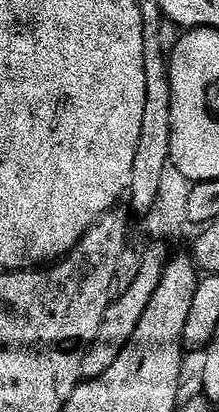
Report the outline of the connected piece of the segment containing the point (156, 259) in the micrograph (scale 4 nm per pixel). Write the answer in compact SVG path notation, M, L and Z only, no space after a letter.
M150 241L147 246L142 251L142 266L140 266L135 281L125 293L109 302L106 313L102 317L102 325L99 327L98 335L91 347L88 348L86 355L83 356L81 376L85 380L101 377L106 373L107 368L114 363L126 343L133 337L134 330L138 327L138 322L142 319L147 304L150 303L154 291L161 283L164 268L170 260L169 244L165 241Z

